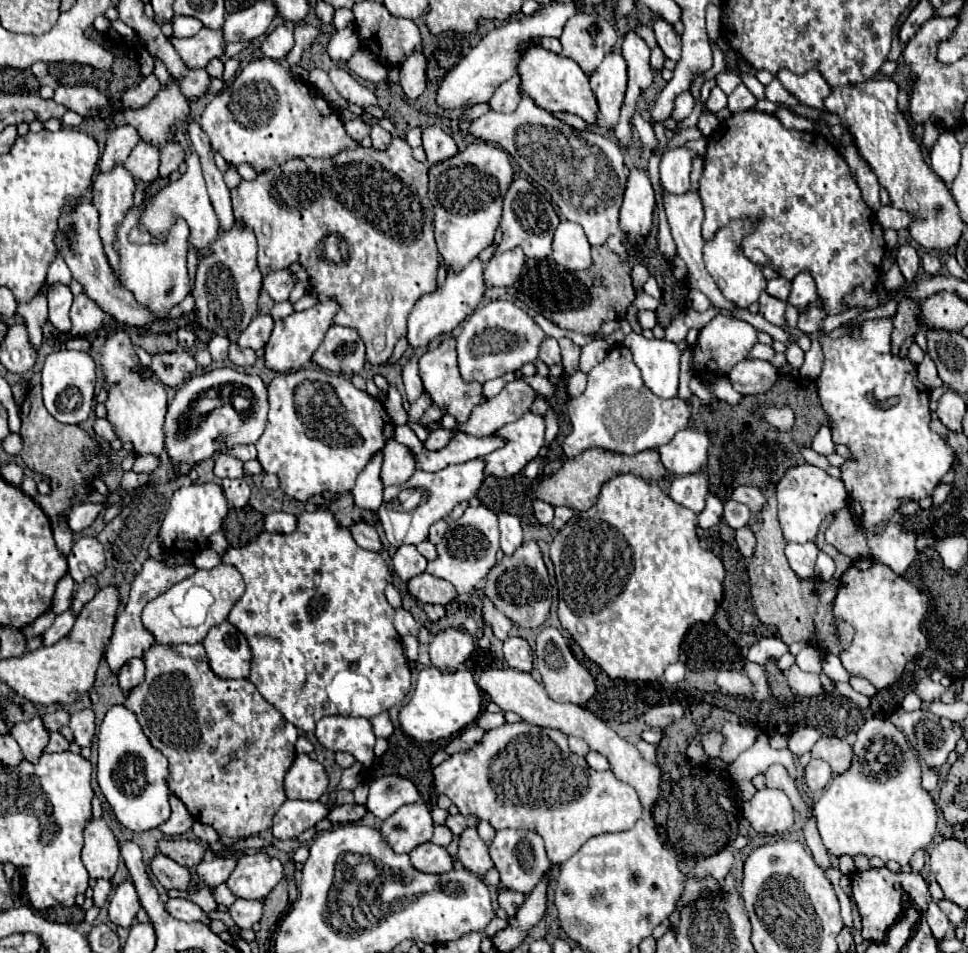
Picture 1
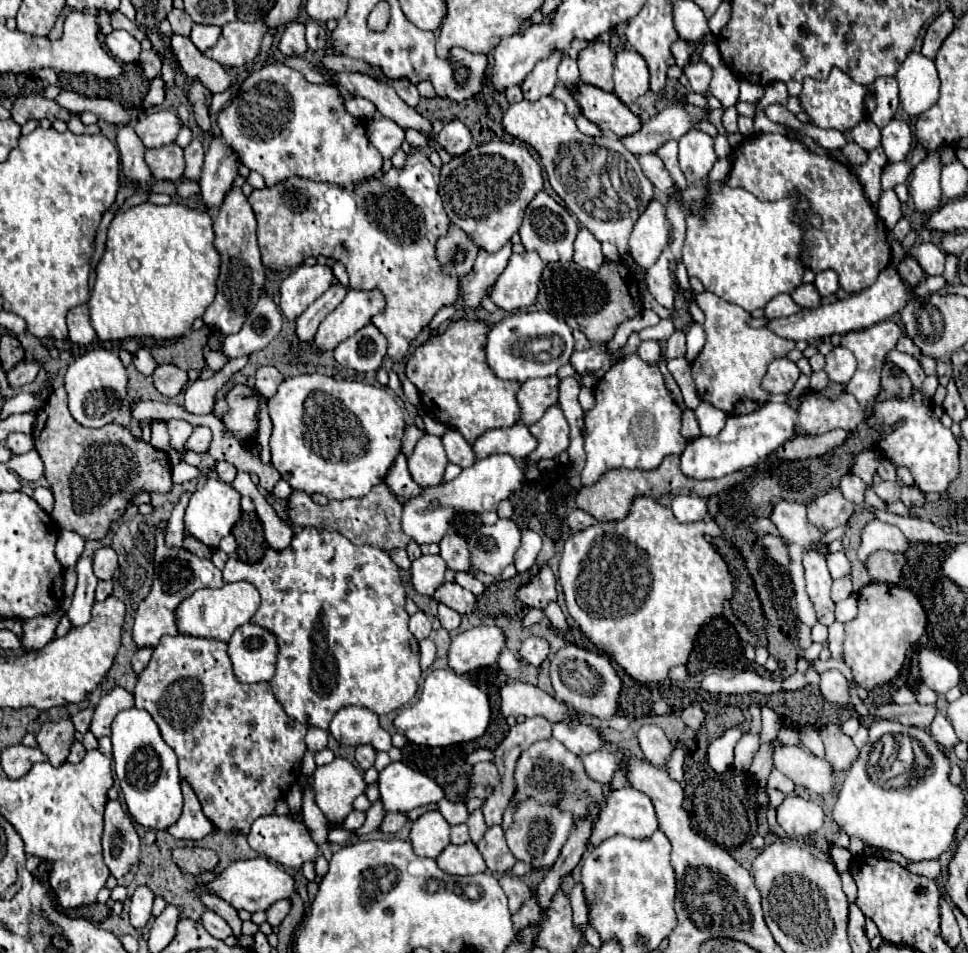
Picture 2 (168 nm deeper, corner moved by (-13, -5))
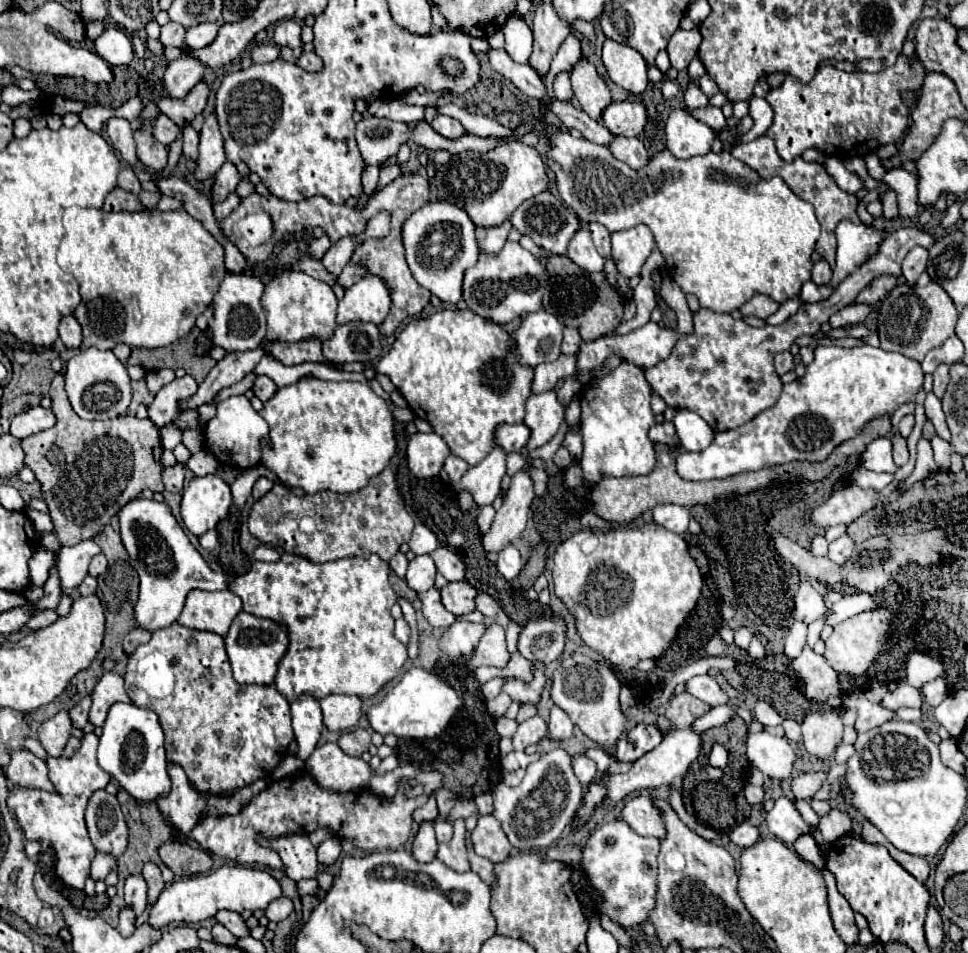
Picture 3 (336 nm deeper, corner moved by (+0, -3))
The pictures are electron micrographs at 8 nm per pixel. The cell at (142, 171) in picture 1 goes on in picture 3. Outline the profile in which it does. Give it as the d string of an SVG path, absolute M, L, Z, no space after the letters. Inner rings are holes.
M135 132L135 144L137 144L137 158L145 168L161 172L167 166L167 148L159 144L151 136L151 132Z

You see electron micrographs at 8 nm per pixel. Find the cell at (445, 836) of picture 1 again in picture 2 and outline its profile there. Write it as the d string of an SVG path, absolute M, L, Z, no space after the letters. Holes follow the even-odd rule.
M466 824L452 826L452 844L464 844L468 840L470 840L470 836L468 836L468 826Z

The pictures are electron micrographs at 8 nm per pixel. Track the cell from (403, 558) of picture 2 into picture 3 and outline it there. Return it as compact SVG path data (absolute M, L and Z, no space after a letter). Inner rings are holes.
M397 552L397 554L389 560L389 566L395 570L395 574L397 574L399 578L405 578L405 572L407 572L407 558L405 558L405 554Z

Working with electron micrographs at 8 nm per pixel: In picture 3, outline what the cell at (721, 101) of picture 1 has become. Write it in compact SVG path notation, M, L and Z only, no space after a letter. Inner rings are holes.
M703 74L703 76L697 80L697 84L699 84L699 88L703 90L705 96L713 96L713 94L719 92L719 86L717 86L715 80L711 80L711 76L707 76L707 74Z

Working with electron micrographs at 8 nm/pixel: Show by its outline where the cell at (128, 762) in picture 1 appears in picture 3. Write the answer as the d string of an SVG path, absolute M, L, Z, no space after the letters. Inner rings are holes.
M113 704L103 724L99 738L99 766L111 774L113 780L137 802L155 802L167 796L171 780L167 776L167 760L163 748L163 730L157 714L133 704Z

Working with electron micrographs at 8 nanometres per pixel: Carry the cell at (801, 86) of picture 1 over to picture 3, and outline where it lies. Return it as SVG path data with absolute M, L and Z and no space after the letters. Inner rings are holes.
M899 56L893 68L881 72L843 72L833 64L823 64L811 82L801 82L787 76L783 84L767 94L767 102L775 110L773 126L765 132L775 140L783 160L793 160L807 148L819 148L827 156L841 160L865 156L881 144L895 144L907 130L909 110L899 98L901 90L919 92L923 86L923 66L913 58L913 66L905 56Z

